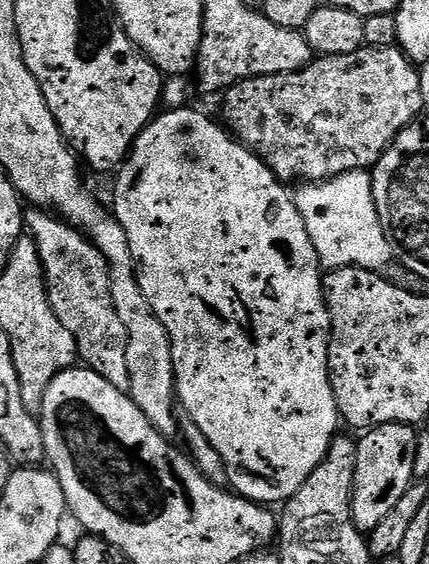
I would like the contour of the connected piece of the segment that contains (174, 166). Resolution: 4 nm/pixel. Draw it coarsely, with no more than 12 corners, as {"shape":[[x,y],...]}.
{"shape":[[193,107],[112,212],[181,408],[270,507],[339,432],[297,200]]}

